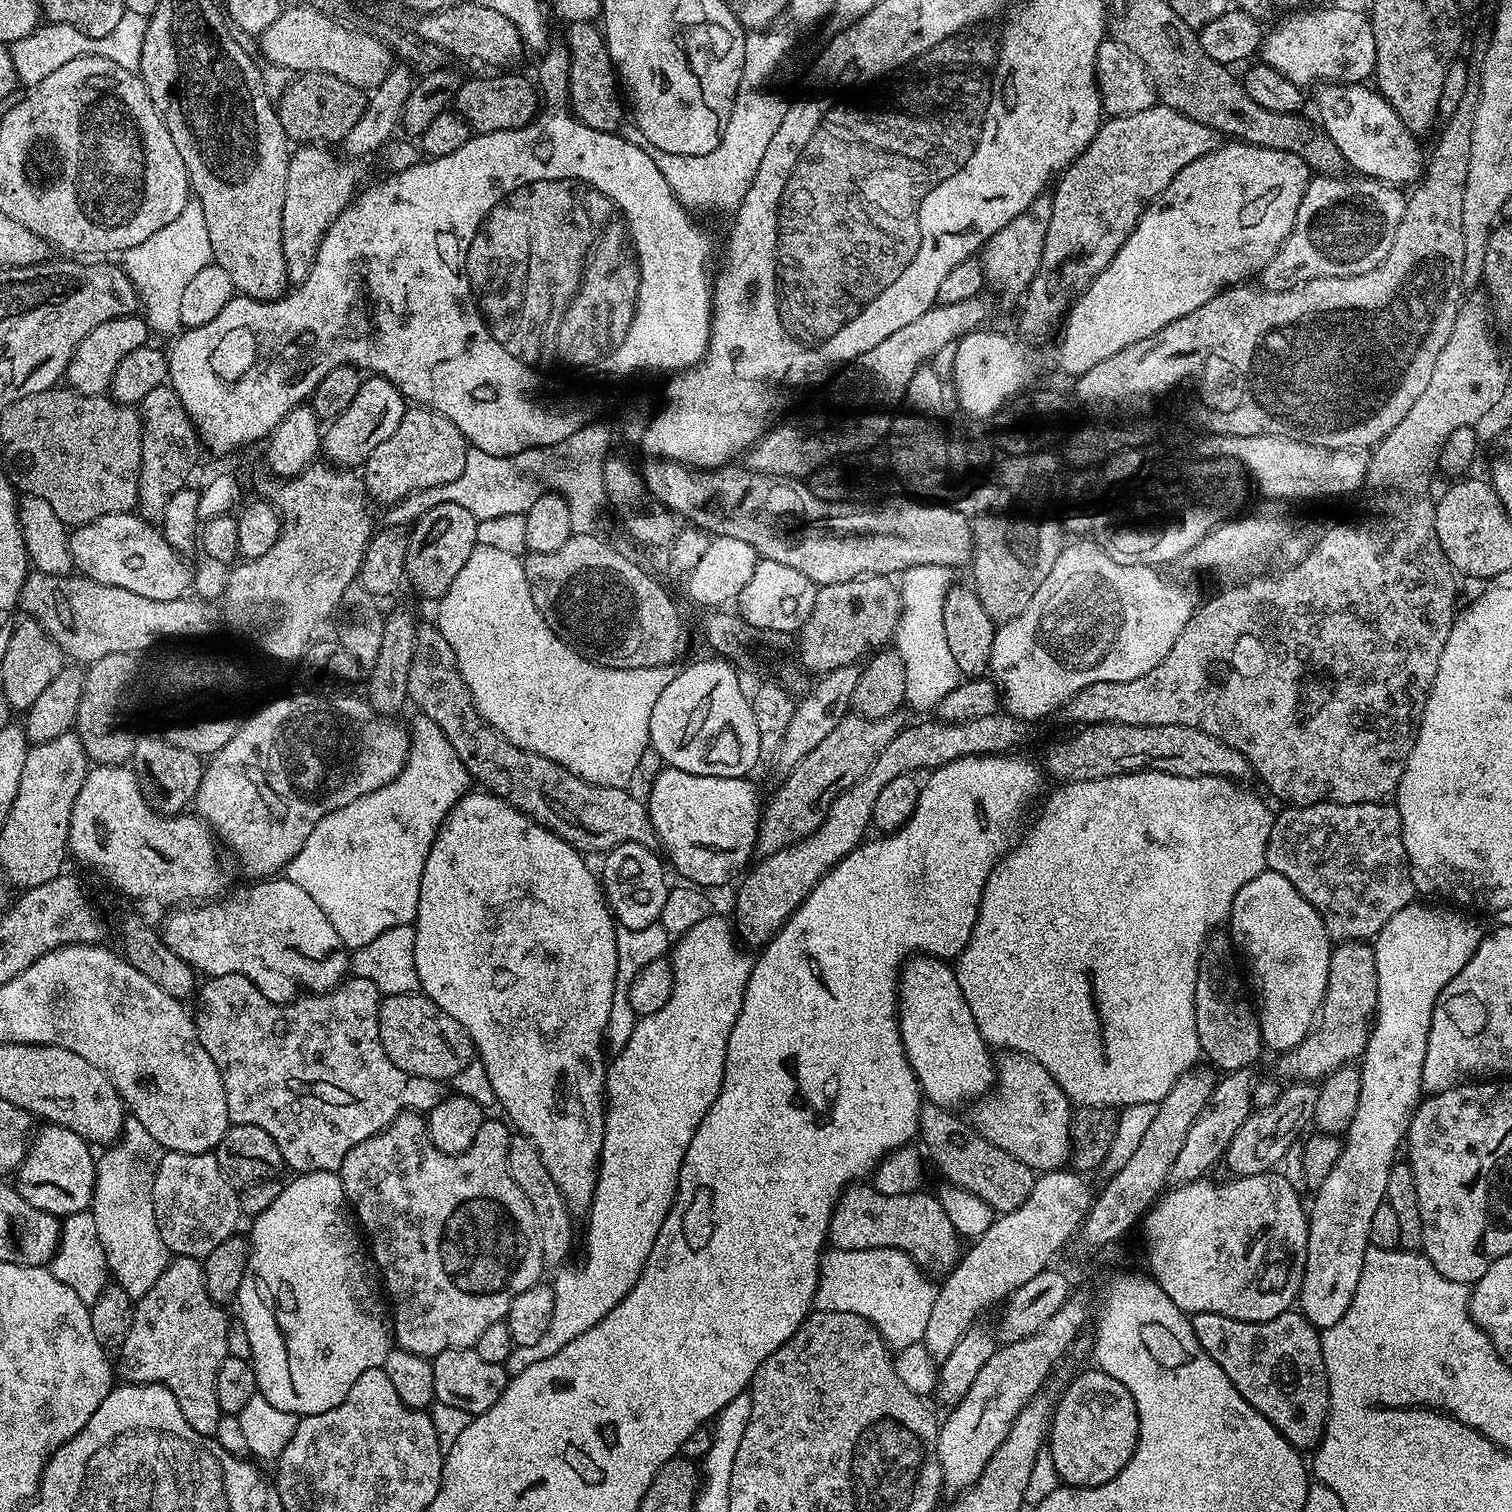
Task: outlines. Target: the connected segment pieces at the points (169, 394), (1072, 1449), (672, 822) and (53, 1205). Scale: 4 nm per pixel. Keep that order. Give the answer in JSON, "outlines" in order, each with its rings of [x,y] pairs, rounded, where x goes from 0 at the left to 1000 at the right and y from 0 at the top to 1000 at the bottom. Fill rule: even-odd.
{"outlines":[[[[110,253],[104,255],[92,266],[93,281],[94,282],[94,308],[91,321],[92,341],[99,345],[104,345],[108,341],[110,333],[118,324],[125,319],[124,314],[134,300],[134,292],[130,281],[124,276],[123,269],[118,263],[116,259]]],[[[722,906],[722,907],[714,907],[706,916],[704,918],[704,921],[701,923],[701,927],[698,927],[696,933],[696,941],[692,948],[692,960],[695,963],[697,967],[697,972],[700,972],[702,979],[707,984],[723,984],[724,983],[729,983],[731,980],[734,980],[734,978],[739,976],[745,970],[745,967],[747,967],[747,964],[750,962],[751,955],[754,952],[754,930],[752,924],[747,922],[747,919],[739,911],[734,911],[734,909],[727,906]]],[[[441,507],[432,513],[430,516],[431,522],[427,526],[427,534],[436,560],[439,560],[438,565],[440,569],[442,565],[441,571],[447,573],[448,579],[453,579],[458,585],[474,587],[480,584],[486,577],[491,577],[495,573],[495,568],[500,563],[500,554],[503,552],[504,539],[504,529],[503,532],[503,526],[496,517],[491,513],[462,513]]],[[[30,743],[28,745],[27,749],[26,747],[23,749],[16,768],[13,770],[13,781],[11,780],[9,783],[11,788],[21,798],[39,806],[59,801],[63,786],[64,765],[62,760],[58,754],[44,745]]]]}

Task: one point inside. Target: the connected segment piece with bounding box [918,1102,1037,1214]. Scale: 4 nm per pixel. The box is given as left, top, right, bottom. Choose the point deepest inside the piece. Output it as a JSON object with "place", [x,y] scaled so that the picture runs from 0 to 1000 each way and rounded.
{"place":[638,766]}

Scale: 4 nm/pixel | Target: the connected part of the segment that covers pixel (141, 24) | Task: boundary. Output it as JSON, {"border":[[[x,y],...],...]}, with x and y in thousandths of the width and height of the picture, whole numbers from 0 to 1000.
{"border":[[[83,8],[82,11],[78,15],[78,17],[75,17],[75,20],[73,20],[73,22],[70,22],[67,25],[60,25],[46,16],[27,15],[22,21],[17,22],[17,25],[12,25],[7,30],[11,54],[16,57],[28,54],[28,52],[36,49],[36,46],[38,46],[38,44],[42,44],[42,42],[46,41],[46,38],[52,37],[73,38],[73,41],[78,41],[78,44],[90,48],[94,38],[94,25],[97,24],[97,17],[98,11]]]}

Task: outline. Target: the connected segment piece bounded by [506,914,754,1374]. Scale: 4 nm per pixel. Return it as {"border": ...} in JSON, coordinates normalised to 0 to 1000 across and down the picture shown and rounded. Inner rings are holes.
{"border":[[[476,604],[464,607],[464,610],[462,610],[462,612],[456,612],[456,615],[454,615],[452,618],[446,622],[443,630],[445,642],[445,657],[443,657],[442,662],[435,670],[421,674],[419,683],[417,684],[417,688],[414,689],[413,693],[404,699],[401,706],[399,713],[399,724],[401,726],[399,755],[398,755],[398,763],[397,764],[397,769],[394,776],[393,792],[388,802],[389,813],[386,815],[386,828],[389,831],[386,833],[386,839],[373,837],[368,841],[371,841],[368,843],[368,847],[364,847],[366,853],[366,870],[364,872],[364,877],[361,880],[361,882],[358,882],[358,886],[356,888],[353,888],[353,890],[339,891],[339,895],[336,896],[335,903],[337,908],[345,907],[348,906],[348,903],[353,903],[353,901],[358,901],[358,898],[364,898],[364,896],[369,896],[369,893],[372,893],[372,890],[374,890],[374,888],[380,888],[380,885],[382,885],[382,882],[388,882],[388,880],[390,880],[390,877],[396,877],[396,874],[398,874],[398,872],[401,872],[401,869],[403,869],[403,866],[406,866],[406,864],[409,864],[409,861],[411,861],[411,858],[414,858],[414,856],[417,856],[417,853],[422,848],[423,841],[427,837],[427,832],[435,819],[435,813],[438,811],[438,808],[440,808],[440,803],[444,800],[444,796],[447,794],[447,785],[451,774],[451,766],[454,766],[456,753],[459,753],[459,747],[462,747],[464,739],[467,739],[470,731],[472,731],[472,726],[475,726],[476,723],[478,713],[479,712],[479,703],[480,702],[480,689],[483,689],[483,681],[485,681],[488,668],[491,668],[491,660],[493,655],[493,649],[496,647],[499,637],[498,633],[497,632],[495,633],[491,628],[493,629],[488,624],[488,620],[485,612],[482,609],[481,611]]]}

